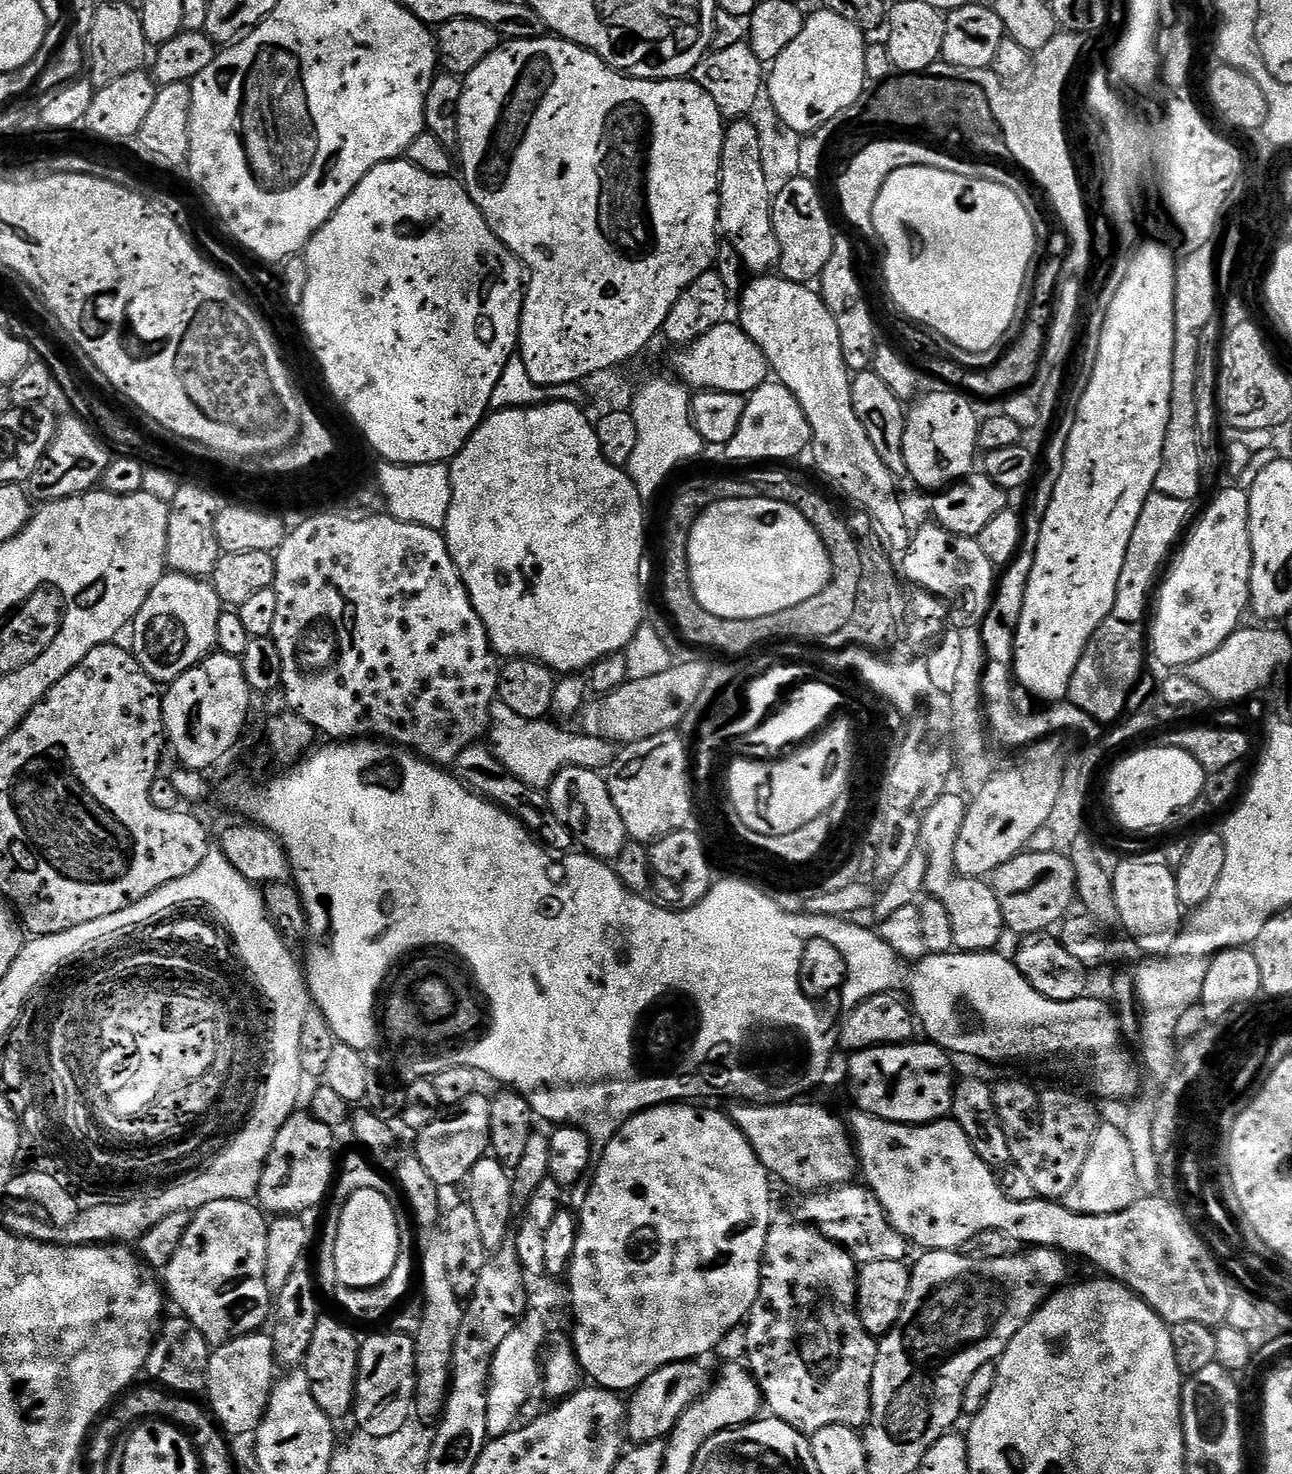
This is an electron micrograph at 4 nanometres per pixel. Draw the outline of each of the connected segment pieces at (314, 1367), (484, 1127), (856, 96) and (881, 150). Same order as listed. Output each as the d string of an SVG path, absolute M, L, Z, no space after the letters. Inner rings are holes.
M321 1315L314 1326L310 1340L308 1356L302 1363L302 1370L310 1378L310 1390L314 1402L318 1404L322 1414L334 1422L340 1422L344 1415L353 1411L356 1403L356 1377L359 1374L359 1352L361 1337L356 1337L343 1319L335 1320L332 1316Z
M477 1090L473 1096L467 1096L462 1102L445 1107L439 1116L430 1122L415 1137L415 1156L426 1166L426 1174L434 1178L441 1189L448 1190L455 1184L463 1185L467 1181L470 1170L481 1163L489 1155L492 1142L490 1126L490 1099Z
M819 11L805 19L802 34L798 34L798 38L794 38L794 42L790 42L790 46L786 46L786 50L782 50L782 54L771 61L766 76L766 89L774 110L781 125L792 134L816 132L842 110L859 105L865 95L865 33L854 26L854 22L838 18L838 14Z
M876 140L864 149L856 152L858 158L852 168L843 169L836 180L836 200L840 203L840 212L848 219L852 228L860 232L873 231L872 216L876 212L876 196L882 190L886 178L894 170L922 166L932 168L932 146L919 144L916 140Z

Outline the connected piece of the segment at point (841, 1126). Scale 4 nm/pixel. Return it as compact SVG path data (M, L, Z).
M740 1102L731 1105L730 1119L736 1125L736 1129L740 1131L750 1142L750 1146L754 1150L754 1154L760 1159L760 1165L768 1171L769 1177L781 1180L788 1188L797 1188L797 1193L811 1194L821 1190L834 1188L842 1184L851 1184L858 1176L858 1157L854 1147L854 1141L850 1135L849 1129L846 1127L843 1119L839 1120L834 1113L828 1108L823 1108L820 1104L804 1104L808 1102L793 1102L791 1104L743 1104Z

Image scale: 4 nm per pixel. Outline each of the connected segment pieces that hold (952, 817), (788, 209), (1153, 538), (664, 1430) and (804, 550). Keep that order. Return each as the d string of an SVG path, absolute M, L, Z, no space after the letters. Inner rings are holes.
M952 790L945 791L938 802L926 810L926 818L922 818L920 823L920 844L928 855L924 892L946 906L946 914L950 914L952 946L955 951L990 952L999 945L996 943L1000 935L1005 935L1004 919L991 883L975 876L961 876L956 871L954 846L958 846L958 834L962 834L962 822L966 822L968 804L963 795L955 794Z
M796 174L785 179L780 185L780 193L771 197L772 230L780 247L779 275L785 280L793 280L799 284L815 281L821 270L830 262L830 254L834 247L832 240L832 224L820 205L820 196L816 193L817 181Z
M1153 491L1152 495L1146 498L1146 506L1142 506L1142 514L1138 514L1138 526L1134 526L1134 534L1130 534L1130 546L1126 546L1126 562L1122 562L1122 574L1118 574L1118 590L1114 594L1112 616L1120 623L1139 625L1144 611L1147 608L1149 611L1154 585L1189 523L1188 515L1191 514L1192 507L1189 501L1166 498L1158 491ZM1176 539L1178 539L1177 544ZM1152 583L1154 583L1153 588ZM1148 595L1150 595L1149 600Z
M681 1362L662 1366L640 1383L626 1404L626 1436L633 1445L671 1436L678 1418L710 1387L710 1375L700 1362Z
M764 495L758 498L738 498L737 500L723 500L714 506L710 506L704 513L692 523L688 529L688 542L686 545L686 571L688 580L692 584L692 590L698 602L710 614L727 620L749 620L750 618L762 618L766 614L778 614L782 610L790 610L790 606L798 606L798 602L806 602L806 598L814 598L832 579L832 560L828 557L828 550L820 534L814 530L814 526L802 518L802 514L794 506L790 506L781 500L771 500Z

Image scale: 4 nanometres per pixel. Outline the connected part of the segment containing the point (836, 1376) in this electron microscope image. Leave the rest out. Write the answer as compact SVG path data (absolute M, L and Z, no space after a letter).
M777 1215L768 1228L766 1246L763 1248L763 1258L760 1266L760 1284L758 1296L751 1312L748 1313L746 1327L746 1364L755 1381L760 1385L760 1395L773 1417L789 1424L794 1430L811 1434L822 1430L826 1426L846 1426L857 1430L863 1429L868 1422L868 1415L872 1409L872 1375L874 1374L874 1362L878 1340L875 1336L869 1336L868 1331L862 1326L860 1314L856 1310L856 1278L858 1265L852 1256L844 1248L830 1242L824 1235L818 1233L815 1228L801 1224L793 1217Z

